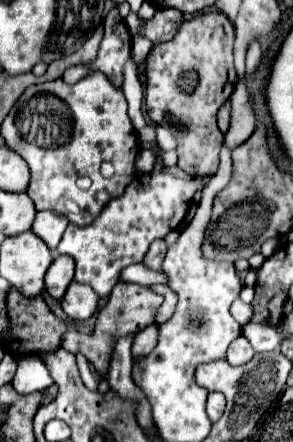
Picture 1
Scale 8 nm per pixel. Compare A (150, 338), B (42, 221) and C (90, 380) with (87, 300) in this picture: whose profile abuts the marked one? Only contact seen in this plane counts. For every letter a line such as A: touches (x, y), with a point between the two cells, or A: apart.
A: apart
B: apart
C: apart

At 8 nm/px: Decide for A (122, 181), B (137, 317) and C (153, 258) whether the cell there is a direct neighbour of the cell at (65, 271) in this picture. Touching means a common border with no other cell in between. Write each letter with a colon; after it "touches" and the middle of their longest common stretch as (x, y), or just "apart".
A: apart
B: apart
C: apart

